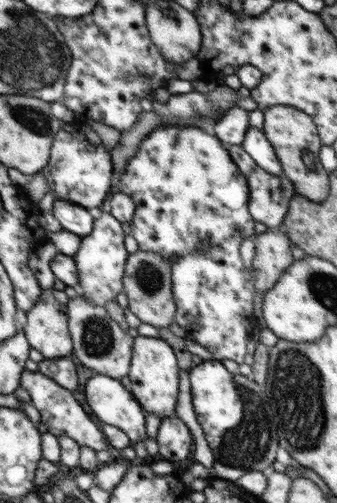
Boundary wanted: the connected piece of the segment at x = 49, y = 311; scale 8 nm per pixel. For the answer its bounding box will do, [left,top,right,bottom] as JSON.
[23,290,72,358]

